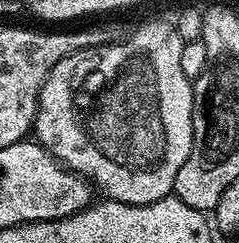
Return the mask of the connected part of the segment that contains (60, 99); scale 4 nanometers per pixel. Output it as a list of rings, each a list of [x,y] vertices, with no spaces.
[[[151,21],[148,25],[141,26],[132,37],[125,38],[120,45],[103,43],[98,47],[81,49],[78,53],[71,53],[65,59],[61,59],[53,67],[53,71],[49,71],[39,92],[39,110],[35,113],[33,126],[34,140],[45,146],[62,165],[87,178],[98,192],[99,189],[103,192],[104,198],[130,205],[148,205],[149,203],[157,203],[157,199],[172,196],[177,171],[181,171],[185,159],[189,159],[189,151],[193,147],[193,139],[195,138],[193,135],[195,91],[192,78],[187,77],[185,70],[181,67],[183,43],[183,36],[179,34],[179,30],[174,24],[166,25],[163,21]]]

